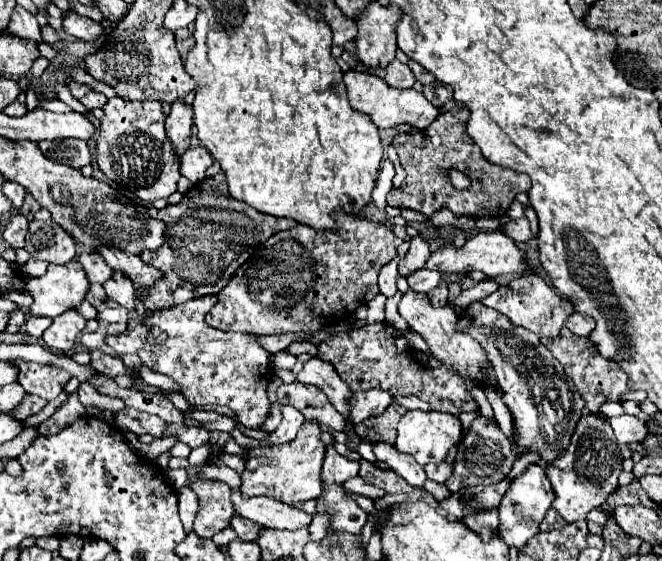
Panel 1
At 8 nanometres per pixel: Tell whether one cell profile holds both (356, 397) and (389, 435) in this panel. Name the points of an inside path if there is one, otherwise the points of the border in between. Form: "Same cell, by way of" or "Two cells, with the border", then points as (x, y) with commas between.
Two cells, with the border (354, 427), (357, 427), (369, 418), (383, 414), (392, 404), (392, 401)

